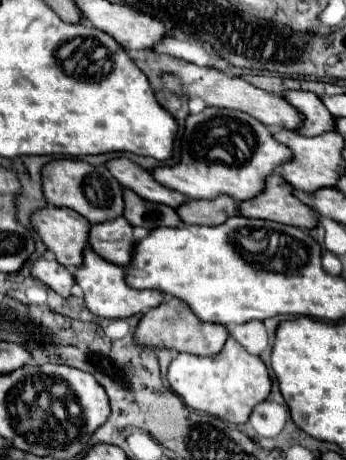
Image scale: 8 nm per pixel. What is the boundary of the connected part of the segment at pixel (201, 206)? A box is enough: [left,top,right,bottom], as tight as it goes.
[177,195,239,225]

